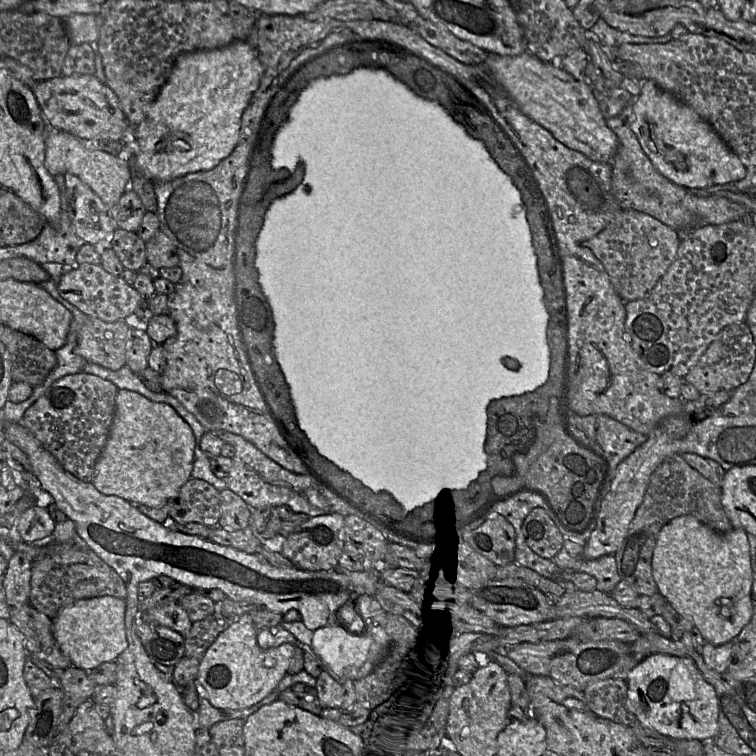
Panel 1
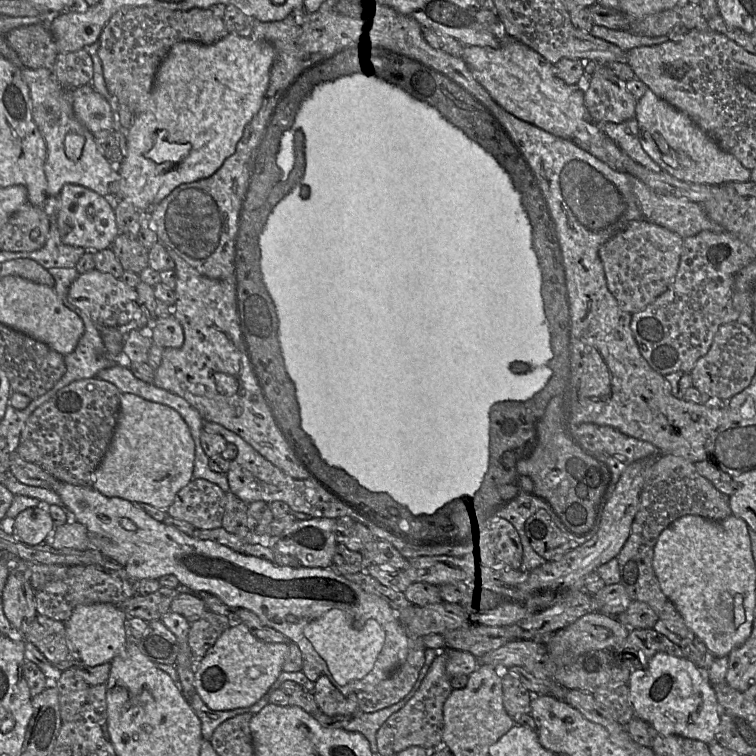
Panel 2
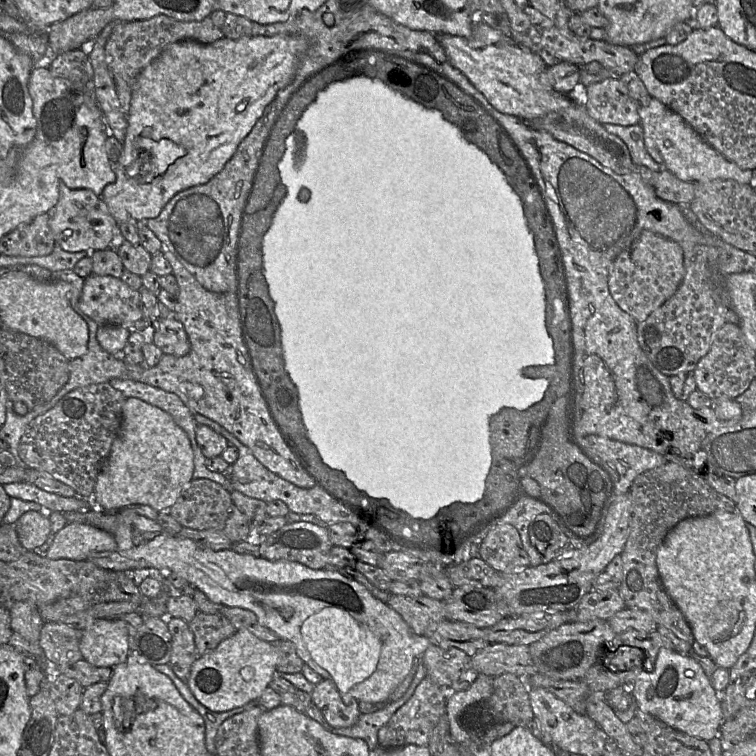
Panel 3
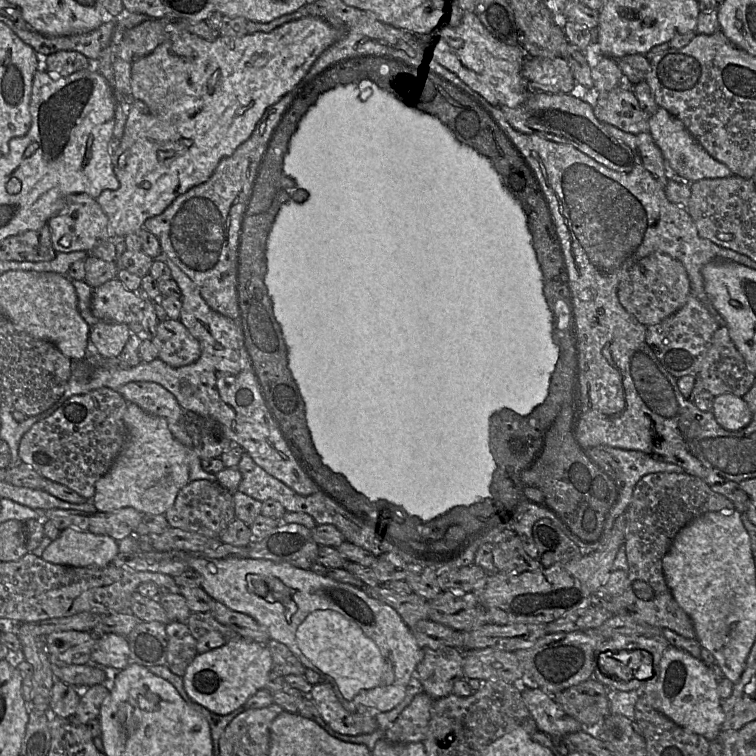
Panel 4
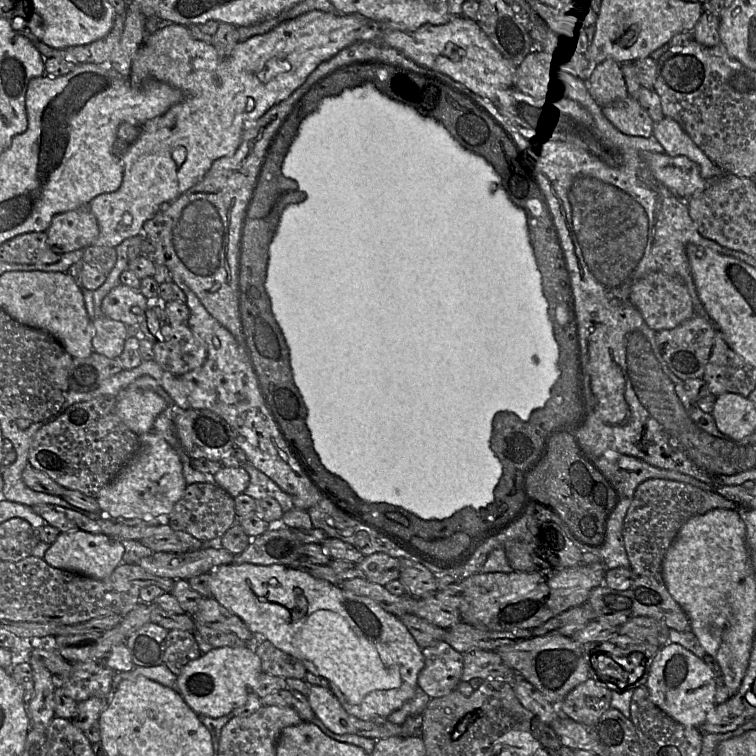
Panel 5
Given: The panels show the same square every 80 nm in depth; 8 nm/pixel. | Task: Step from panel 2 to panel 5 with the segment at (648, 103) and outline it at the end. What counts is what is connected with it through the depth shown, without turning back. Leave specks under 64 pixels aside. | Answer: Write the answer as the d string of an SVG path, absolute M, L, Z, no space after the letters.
M669 117L653 125L653 136L669 156L685 156L696 163L704 179L714 179L725 174L689 137L681 125Z

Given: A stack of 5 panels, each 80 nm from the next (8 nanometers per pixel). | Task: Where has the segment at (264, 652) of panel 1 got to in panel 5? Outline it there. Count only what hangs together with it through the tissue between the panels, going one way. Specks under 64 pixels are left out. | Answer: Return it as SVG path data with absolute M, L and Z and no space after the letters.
M253 644L222 647L212 649L184 666L177 676L177 685L182 698L197 715L219 718L245 704L262 673Z

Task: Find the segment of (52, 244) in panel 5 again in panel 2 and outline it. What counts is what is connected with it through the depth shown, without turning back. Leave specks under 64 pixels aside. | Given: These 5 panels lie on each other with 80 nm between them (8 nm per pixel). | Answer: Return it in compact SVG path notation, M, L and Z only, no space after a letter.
M66 183L58 197L49 197L44 208L56 210L56 222L61 241L70 246L78 246L91 251L111 247L119 234L111 204L104 196L78 184Z

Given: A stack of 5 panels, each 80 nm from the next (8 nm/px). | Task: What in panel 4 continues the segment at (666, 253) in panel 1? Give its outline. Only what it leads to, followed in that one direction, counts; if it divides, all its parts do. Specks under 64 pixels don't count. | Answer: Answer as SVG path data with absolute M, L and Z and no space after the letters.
M655 252L638 260L618 285L617 296L624 309L646 327L662 322L684 306L690 284L684 266L671 256Z

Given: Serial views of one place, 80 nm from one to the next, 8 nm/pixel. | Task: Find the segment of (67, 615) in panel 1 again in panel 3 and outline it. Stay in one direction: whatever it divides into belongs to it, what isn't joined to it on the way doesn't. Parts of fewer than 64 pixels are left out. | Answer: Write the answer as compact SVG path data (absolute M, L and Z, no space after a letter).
M119 618L95 621L82 631L80 651L96 667L113 668L125 662L130 652L126 622Z

